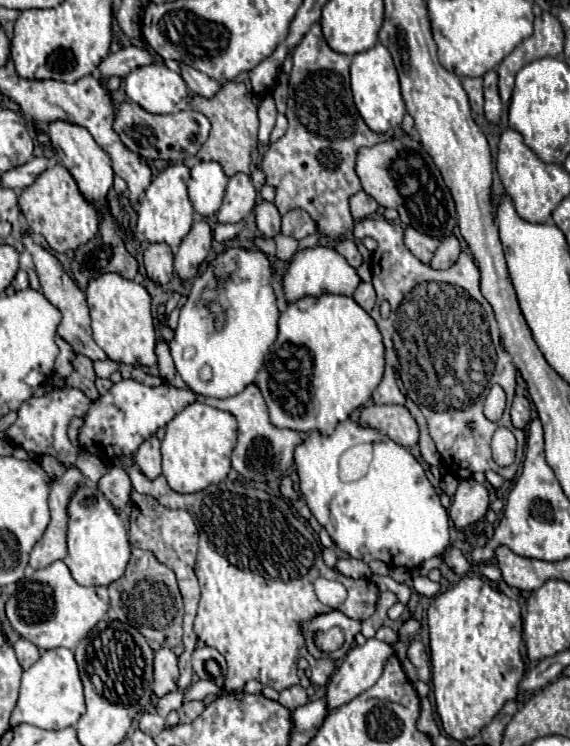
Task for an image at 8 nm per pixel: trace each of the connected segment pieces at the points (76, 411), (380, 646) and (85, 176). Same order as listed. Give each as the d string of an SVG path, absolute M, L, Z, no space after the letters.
M58 388L52 390L40 398L32 396L28 402L24 402L18 410L18 420L6 430L8 438L14 440L18 446L22 446L26 452L34 452L34 454L48 454L58 458L58 462L62 462L66 468L74 466L76 458L74 458L74 450L76 454L80 452L78 448L72 446L72 442L68 440L68 422L74 416L84 416L88 412L90 400L84 396L84 392L76 390L76 388Z
M374 638L366 640L364 646L354 646L328 682L328 712L348 704L352 698L368 690L380 678L382 666L390 654L392 648Z
M52 122L48 126L48 134L50 134L52 146L56 148L56 156L58 156L60 164L72 174L72 178L76 180L82 196L86 200L90 200L98 208L100 214L104 214L106 196L108 196L108 190L112 188L112 178L114 178L110 156L94 142L90 132L82 126L68 124L68 122Z

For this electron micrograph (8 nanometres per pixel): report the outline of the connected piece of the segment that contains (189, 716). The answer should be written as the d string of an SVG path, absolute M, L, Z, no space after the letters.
M192 700L192 702L182 704L182 708L178 710L180 722L192 722L202 710L204 710L204 702L202 700Z

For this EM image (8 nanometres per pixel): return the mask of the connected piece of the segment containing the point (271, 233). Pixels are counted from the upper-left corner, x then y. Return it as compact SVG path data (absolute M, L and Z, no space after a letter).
M262 202L256 206L256 224L266 238L276 238L280 234L280 212L272 202Z

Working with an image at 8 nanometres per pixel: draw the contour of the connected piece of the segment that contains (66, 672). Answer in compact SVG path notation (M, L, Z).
M56 648L56 650L42 652L40 660L28 670L24 670L20 696L12 712L10 724L12 726L32 724L44 730L62 730L68 726L76 726L84 710L86 708L84 708L84 696L82 696L82 682L78 676L74 654L68 648Z

